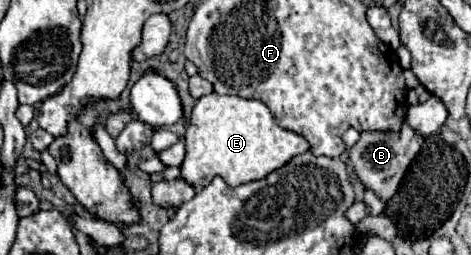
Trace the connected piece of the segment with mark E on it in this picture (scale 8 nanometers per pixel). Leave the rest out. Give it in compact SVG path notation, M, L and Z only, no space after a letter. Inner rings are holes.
M216 92L196 102L184 142L186 158L182 162L182 178L196 190L210 184L214 176L220 176L230 188L266 178L294 156L310 150L304 136L276 124L264 102L240 96L220 96Z

